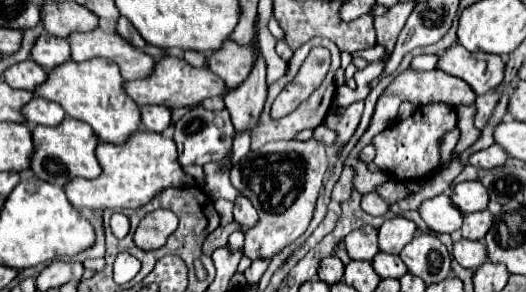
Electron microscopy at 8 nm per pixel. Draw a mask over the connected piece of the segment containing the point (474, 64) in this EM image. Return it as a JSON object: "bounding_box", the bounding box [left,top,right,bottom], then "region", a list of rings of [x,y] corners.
{"bounding_box":[435,44,505,96],"region":[[[461,44],[447,48],[439,56],[435,68],[465,80],[477,96],[497,88],[505,72],[501,56],[493,56],[487,52],[469,52]]]}

